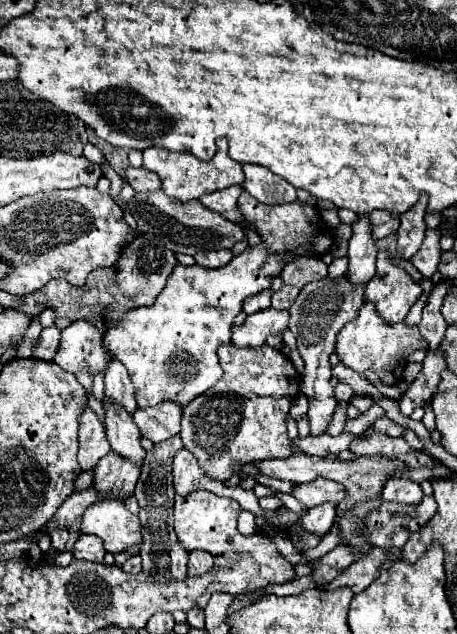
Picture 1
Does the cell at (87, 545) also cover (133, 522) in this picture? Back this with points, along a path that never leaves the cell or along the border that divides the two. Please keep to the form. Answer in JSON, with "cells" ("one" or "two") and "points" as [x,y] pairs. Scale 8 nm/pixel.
{"cells":"two","points":[[80,534],[95,534],[95,537],[101,538],[104,548],[107,550],[107,553]]}

